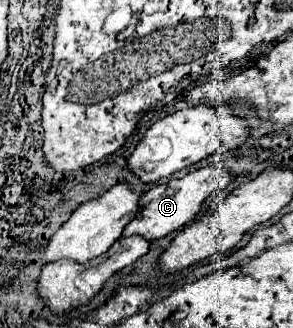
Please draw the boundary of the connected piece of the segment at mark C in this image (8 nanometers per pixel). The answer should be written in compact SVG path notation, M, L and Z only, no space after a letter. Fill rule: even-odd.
M205 166L205 168L199 168L191 174L187 174L185 178L169 180L167 184L153 186L149 192L145 192L139 198L139 216L141 218L135 216L125 226L123 238L125 236L141 236L147 242L153 242L157 238L163 238L163 236L183 228L187 222L191 222L195 218L203 200L209 198L217 188L225 188L229 182L231 182L231 174L227 170L223 170L221 166Z

